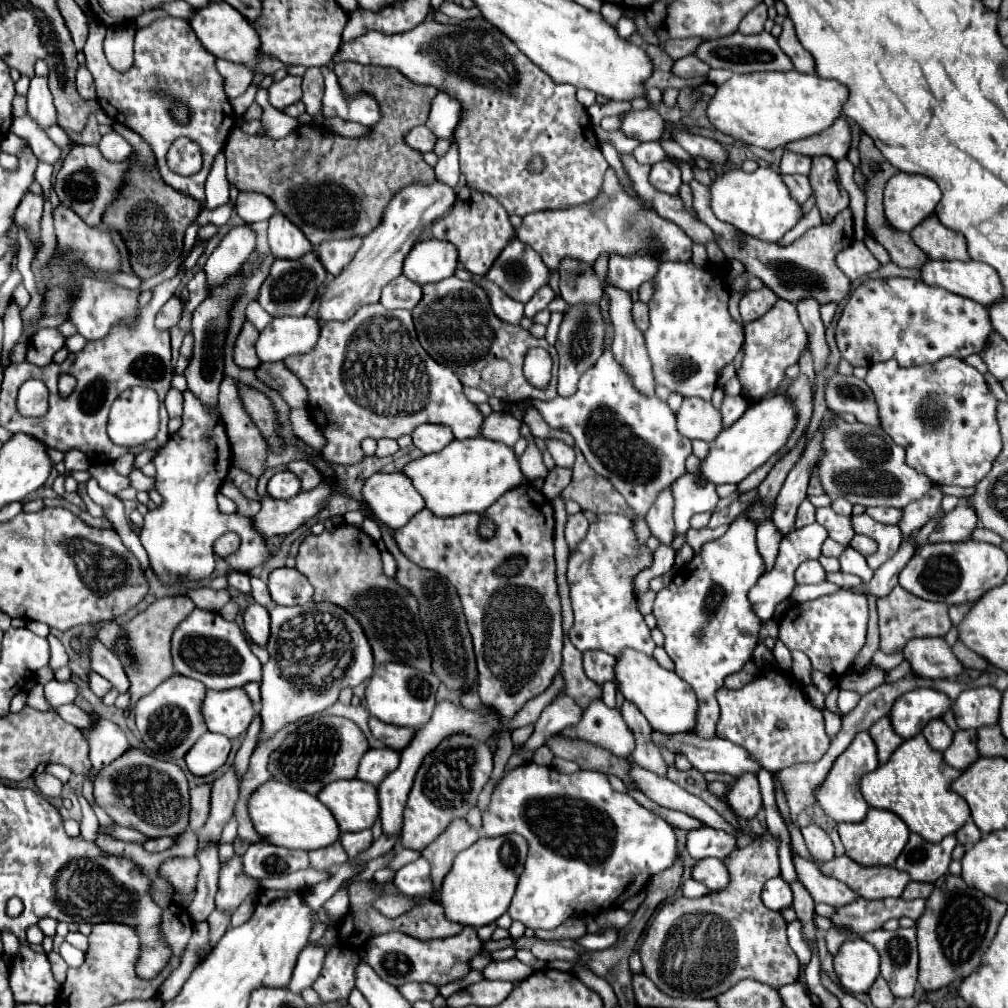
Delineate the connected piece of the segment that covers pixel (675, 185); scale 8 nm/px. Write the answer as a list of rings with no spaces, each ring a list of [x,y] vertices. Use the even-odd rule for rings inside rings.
[[[661,160],[651,166],[651,184],[655,184],[661,192],[677,194],[681,186],[681,170],[673,162]]]

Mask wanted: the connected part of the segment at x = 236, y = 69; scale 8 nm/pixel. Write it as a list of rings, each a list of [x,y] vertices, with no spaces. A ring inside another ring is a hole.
[[[217,60],[217,70],[225,80],[225,92],[229,98],[237,98],[253,82],[253,70],[247,68],[245,64],[235,64],[229,60]]]

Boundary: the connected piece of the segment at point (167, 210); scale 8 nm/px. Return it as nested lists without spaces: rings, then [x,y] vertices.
[[[121,126],[121,136],[133,144],[135,160],[125,174],[119,200],[109,204],[107,212],[103,212],[103,224],[123,236],[133,272],[139,280],[145,280],[149,274],[147,268],[167,268],[181,256],[185,230],[201,212],[201,202],[163,182],[151,146],[137,132]]]

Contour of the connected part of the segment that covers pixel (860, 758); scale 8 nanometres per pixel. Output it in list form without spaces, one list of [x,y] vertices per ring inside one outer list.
[[[859,732],[855,736],[855,740],[851,742],[851,746],[835,760],[827,780],[821,784],[821,788],[817,790],[817,802],[823,806],[823,810],[835,820],[835,822],[861,822],[867,816],[869,804],[865,802],[865,798],[861,796],[859,790],[859,780],[861,776],[865,776],[867,772],[875,770],[879,766],[877,762],[877,748],[875,742],[871,740],[871,736],[867,732]]]

